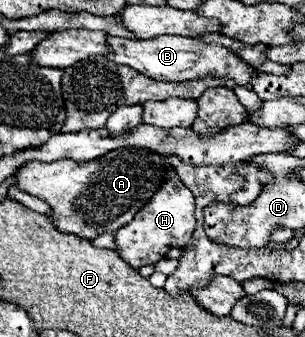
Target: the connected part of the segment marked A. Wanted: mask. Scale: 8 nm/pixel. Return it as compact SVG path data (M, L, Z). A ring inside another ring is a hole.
M120 148L88 162L76 162L70 158L48 164L28 162L16 172L16 186L52 206L52 222L56 228L90 240L104 232L116 234L118 228L128 224L132 216L160 190L166 172L168 164L164 156L144 148Z

